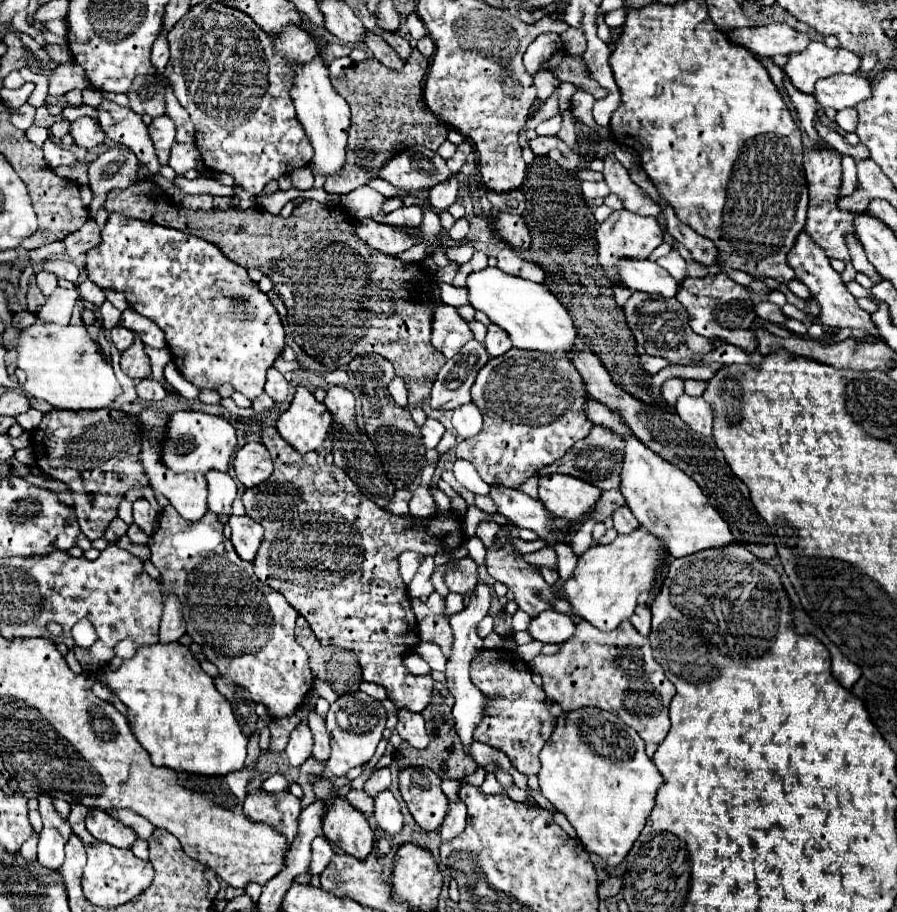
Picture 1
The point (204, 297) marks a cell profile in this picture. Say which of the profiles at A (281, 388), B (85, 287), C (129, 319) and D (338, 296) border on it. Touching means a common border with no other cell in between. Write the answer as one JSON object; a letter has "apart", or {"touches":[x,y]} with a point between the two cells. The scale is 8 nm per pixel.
{"A":{"touches":[265,379]},"B":{"touches":[96,284]},"C":{"touches":[153,322]},"D":{"touches":[182,231]}}

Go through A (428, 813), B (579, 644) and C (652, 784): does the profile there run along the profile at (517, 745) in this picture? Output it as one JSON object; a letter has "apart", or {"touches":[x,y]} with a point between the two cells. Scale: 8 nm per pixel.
{"A":"apart","B":{"touches":[544,691]},"C":{"touches":[543,746]}}

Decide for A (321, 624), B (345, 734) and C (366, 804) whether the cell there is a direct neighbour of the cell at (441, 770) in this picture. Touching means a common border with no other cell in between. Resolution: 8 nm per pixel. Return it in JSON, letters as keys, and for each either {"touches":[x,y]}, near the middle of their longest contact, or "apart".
{"A":{"touches":[431,696]},"B":"apart","C":"apart"}

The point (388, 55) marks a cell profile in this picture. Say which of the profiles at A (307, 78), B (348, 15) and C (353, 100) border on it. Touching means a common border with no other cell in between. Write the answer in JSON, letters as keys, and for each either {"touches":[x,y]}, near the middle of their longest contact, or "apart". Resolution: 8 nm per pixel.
{"A":"apart","B":{"touches":[364,37]},"C":{"touches":[385,65]}}

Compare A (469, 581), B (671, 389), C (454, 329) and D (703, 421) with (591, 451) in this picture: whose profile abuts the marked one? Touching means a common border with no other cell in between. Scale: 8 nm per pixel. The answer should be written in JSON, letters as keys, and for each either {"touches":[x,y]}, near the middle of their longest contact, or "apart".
{"A":"apart","B":"apart","C":"apart","D":"apart"}

